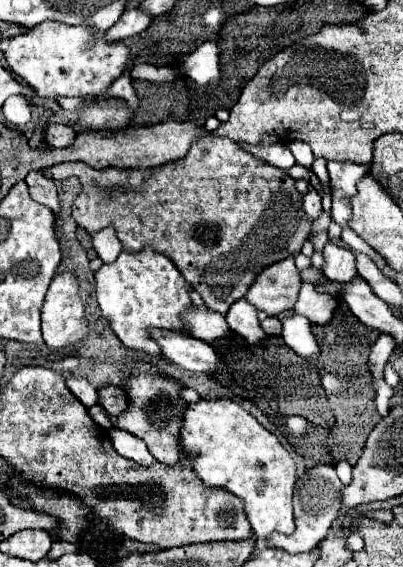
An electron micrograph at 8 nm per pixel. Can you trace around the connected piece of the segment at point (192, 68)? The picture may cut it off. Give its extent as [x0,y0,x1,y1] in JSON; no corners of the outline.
[182,41,220,85]

